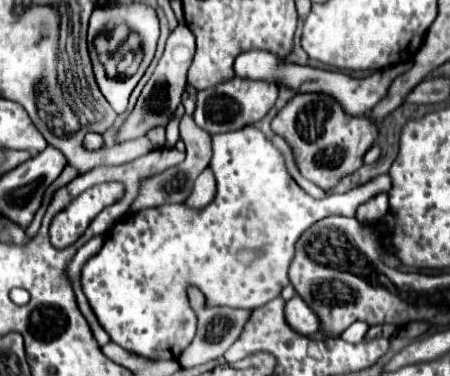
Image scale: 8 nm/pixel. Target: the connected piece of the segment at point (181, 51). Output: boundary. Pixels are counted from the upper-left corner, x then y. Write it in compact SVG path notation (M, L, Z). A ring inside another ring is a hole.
M179 23L175 27L175 31L169 35L167 39L167 45L165 45L165 53L153 73L153 77L147 81L147 85L143 87L141 95L139 95L139 101L133 109L133 113L129 115L129 119L123 123L121 131L119 131L119 143L121 141L129 141L129 139L135 139L135 137L141 137L145 135L151 127L157 127L157 125L167 125L171 115L175 113L175 109L179 107L181 103L181 95L185 91L185 85L187 85L187 69L193 61L193 55L195 55L195 43L193 43L193 33L189 31L189 27L185 23Z

